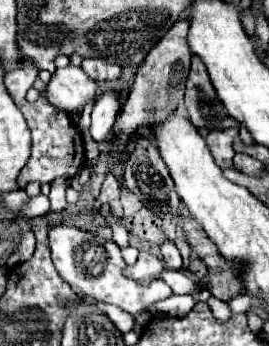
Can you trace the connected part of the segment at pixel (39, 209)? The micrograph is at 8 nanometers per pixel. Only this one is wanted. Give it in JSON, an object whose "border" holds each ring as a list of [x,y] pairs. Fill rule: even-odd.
{"border":[[[39,194],[39,196],[33,196],[29,198],[27,202],[27,208],[23,210],[23,216],[25,218],[35,218],[35,216],[43,216],[49,212],[49,198]]]}

